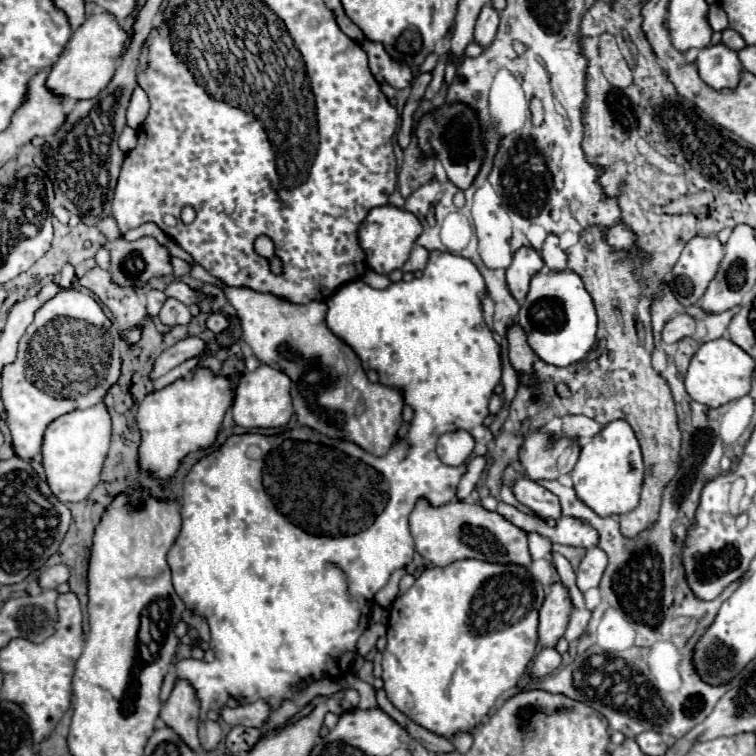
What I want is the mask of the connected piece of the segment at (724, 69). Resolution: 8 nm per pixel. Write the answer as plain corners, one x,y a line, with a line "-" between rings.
710,44
698,52
696,68
700,78
720,90
720,88
734,88
742,74
742,64
738,60
738,52
720,44

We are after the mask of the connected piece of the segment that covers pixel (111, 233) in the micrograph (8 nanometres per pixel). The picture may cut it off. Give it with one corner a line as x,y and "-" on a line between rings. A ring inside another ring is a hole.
108,216
108,218
100,220
100,222
98,222
98,230
100,230
100,232
106,236
106,240
108,240
108,242
114,242
116,238
120,238
120,236
122,236
112,216

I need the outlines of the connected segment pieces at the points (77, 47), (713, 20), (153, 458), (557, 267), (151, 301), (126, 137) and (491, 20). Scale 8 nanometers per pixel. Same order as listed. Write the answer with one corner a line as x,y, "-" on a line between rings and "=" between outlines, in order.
108,12
92,14
80,28
72,32
58,62
52,66
46,78
46,88
50,88
50,92
58,92
58,96
62,96
62,102
90,100
98,96
98,92
106,88
106,84
114,76
114,68
124,52
126,40
128,34
114,22
112,14
=
712,4
710,6
710,14
708,14
708,22
714,30
722,32
724,28
728,28
728,18
726,18
726,12
718,6
718,4
=
200,368
192,380
176,380
162,390
154,390
144,398
138,410
138,428
142,444
138,460
142,468
148,468
158,478
170,478
176,474
180,458
188,452
208,448
222,426
226,408
232,404
232,382
214,376
210,370
=
550,234
540,250
540,256
550,272
564,272
566,270
566,252
558,246
558,236
=
150,290
148,294
146,294
147,298
147,314
148,317
153,318
157,317
161,308
162,304
166,302
166,294
164,292
158,292
158,290
=
126,126
120,136
120,148
122,148
122,152
130,152
134,146
136,146
136,130
=
484,6
480,16
478,16
478,22
476,22
476,28
474,28
474,42
478,42
480,46
488,46
494,36
496,36
496,28
498,28
498,12
492,8
492,6

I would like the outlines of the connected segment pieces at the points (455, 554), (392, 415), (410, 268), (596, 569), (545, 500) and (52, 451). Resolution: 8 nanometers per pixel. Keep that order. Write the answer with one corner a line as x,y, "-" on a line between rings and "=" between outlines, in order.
420,500
410,516
410,532
414,536
418,554
424,556
434,566
444,568
454,560
486,560
490,564
516,564
530,568
530,552
526,542
526,532
512,526
496,512
484,510
480,504
450,502
440,508
432,508
=
228,286
224,288
224,294
230,300
230,304
236,308
236,314
242,324
242,338
252,348
254,356
262,364
278,368
290,376
294,410
302,426
314,428
316,432
326,434
330,438
350,440
374,456
384,456
388,452
402,424
402,406
404,406
402,394
394,388
372,384
366,378
358,356
350,350
350,346
346,346
328,330
324,320
326,316
324,302
290,304
272,294
260,294
248,288
228,288
=
414,246
410,252
408,262
402,266
404,272
416,272
416,270
424,270
428,264
428,250
422,246
=
596,546
590,548
580,562
580,568
578,568
578,574
576,574
576,586
582,592
586,592
590,588
596,588
600,584
600,578
604,574
606,564
608,564
606,554
=
518,476
510,488
512,488
516,500
520,504
532,508
540,518
558,520
562,516
558,498
552,492
548,492
546,488
538,486
536,482
532,482
532,480
524,478
524,476
=
104,404
74,410
48,424
42,442
42,466
54,496
68,504
84,500
100,480
100,470
110,446
110,416

